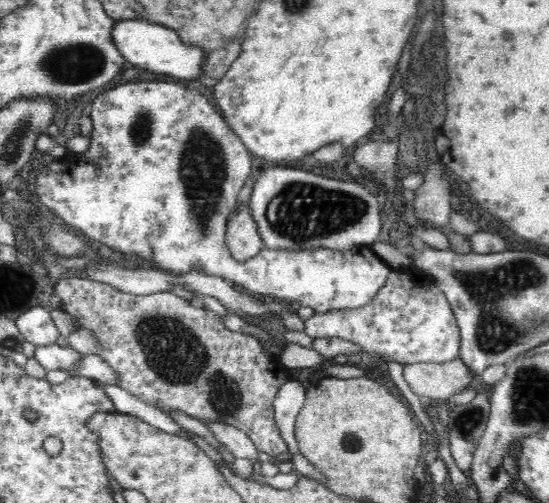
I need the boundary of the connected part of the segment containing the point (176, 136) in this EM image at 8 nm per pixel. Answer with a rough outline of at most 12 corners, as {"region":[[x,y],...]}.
{"region":[[202,88],[99,93],[40,205],[158,269],[319,313],[367,305],[370,246],[225,244],[254,156]]}

